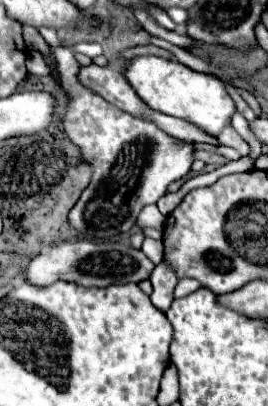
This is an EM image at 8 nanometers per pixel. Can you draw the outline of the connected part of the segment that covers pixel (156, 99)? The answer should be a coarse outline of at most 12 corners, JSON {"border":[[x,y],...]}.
{"border":[[159,56],[123,70],[151,110],[215,136],[235,104],[223,80]]}

